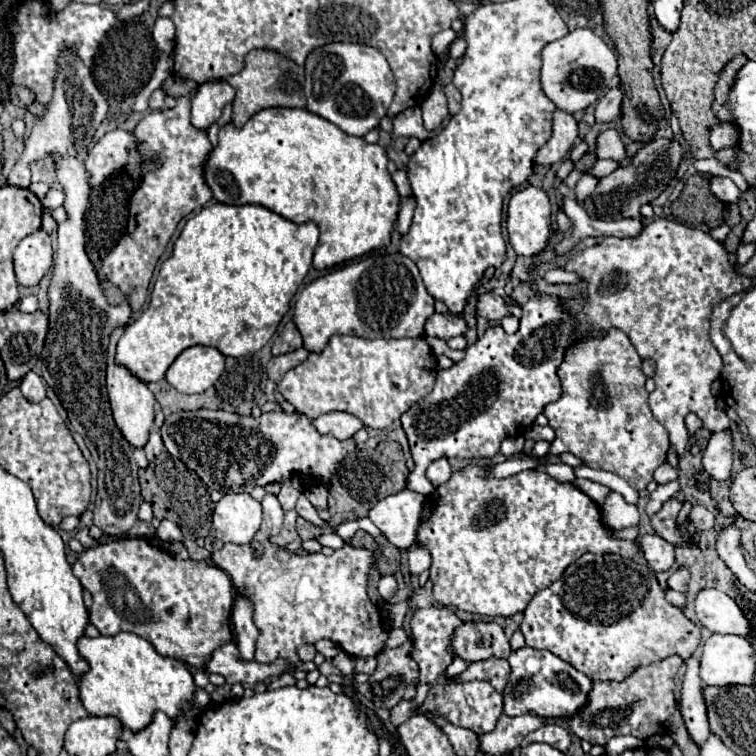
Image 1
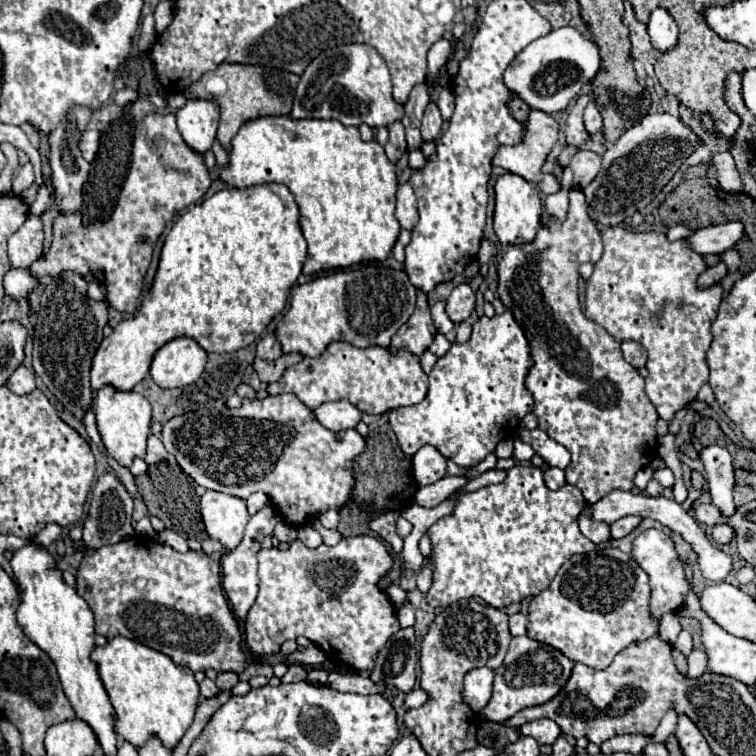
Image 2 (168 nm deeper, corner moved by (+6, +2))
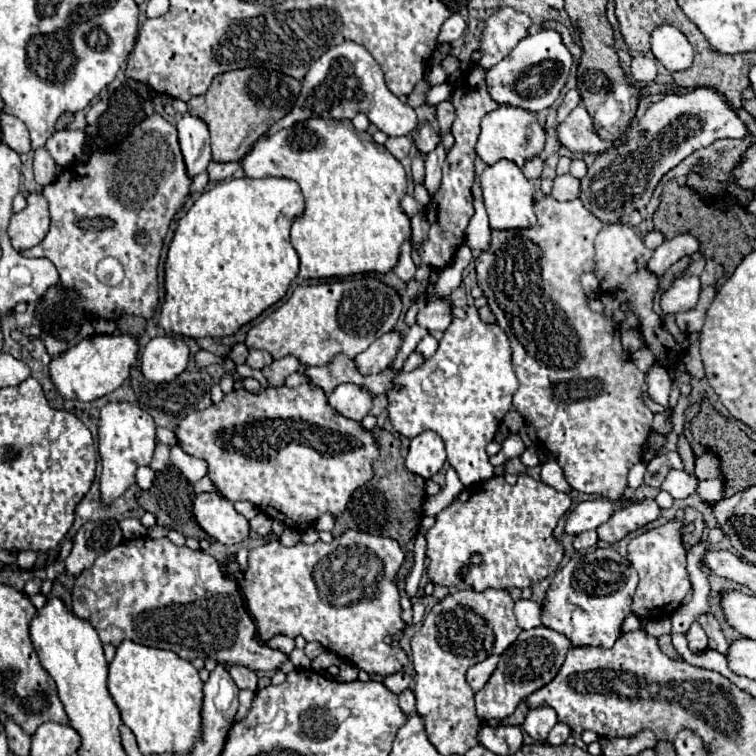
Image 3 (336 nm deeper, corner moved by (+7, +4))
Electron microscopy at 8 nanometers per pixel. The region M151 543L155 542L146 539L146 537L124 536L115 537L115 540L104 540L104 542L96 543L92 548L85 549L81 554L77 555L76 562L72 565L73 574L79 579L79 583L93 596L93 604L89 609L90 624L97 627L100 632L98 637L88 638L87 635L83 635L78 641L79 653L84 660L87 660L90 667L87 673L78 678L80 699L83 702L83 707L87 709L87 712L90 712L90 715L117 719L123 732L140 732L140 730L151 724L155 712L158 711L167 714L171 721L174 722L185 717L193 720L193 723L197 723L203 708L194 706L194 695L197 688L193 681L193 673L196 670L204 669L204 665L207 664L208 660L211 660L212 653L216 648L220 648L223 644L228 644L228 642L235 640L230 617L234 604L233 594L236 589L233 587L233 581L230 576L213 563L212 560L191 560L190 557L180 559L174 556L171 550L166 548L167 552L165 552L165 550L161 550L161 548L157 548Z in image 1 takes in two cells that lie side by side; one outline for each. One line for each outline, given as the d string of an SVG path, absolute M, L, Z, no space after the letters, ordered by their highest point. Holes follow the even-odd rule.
M115 537L115 540L96 543L76 556L73 574L93 596L90 624L97 627L102 636L115 636L121 632L141 636L161 656L183 662L192 673L203 670L216 648L235 640L230 621L236 591L233 581L212 560L180 559L171 550L166 548L165 552L151 543L155 542L146 537Z
M121 632L115 636L99 635L95 638L88 638L83 635L78 641L78 649L84 660L89 663L90 669L78 678L80 699L83 707L92 716L113 717L121 724L122 731L131 733L140 732L153 721L155 712L161 711L167 714L171 721L180 718L189 718L193 723L197 723L203 708L194 706L194 695L196 692L193 673L186 664L175 658L161 656L155 647L145 638L136 634Z

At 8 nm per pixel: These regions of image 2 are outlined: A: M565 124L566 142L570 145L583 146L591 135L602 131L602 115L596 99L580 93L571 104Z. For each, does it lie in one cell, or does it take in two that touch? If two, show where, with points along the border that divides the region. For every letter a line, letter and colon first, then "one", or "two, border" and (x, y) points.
A: two, border (592, 97), (586, 104), (582, 115), (584, 128), (590, 135)

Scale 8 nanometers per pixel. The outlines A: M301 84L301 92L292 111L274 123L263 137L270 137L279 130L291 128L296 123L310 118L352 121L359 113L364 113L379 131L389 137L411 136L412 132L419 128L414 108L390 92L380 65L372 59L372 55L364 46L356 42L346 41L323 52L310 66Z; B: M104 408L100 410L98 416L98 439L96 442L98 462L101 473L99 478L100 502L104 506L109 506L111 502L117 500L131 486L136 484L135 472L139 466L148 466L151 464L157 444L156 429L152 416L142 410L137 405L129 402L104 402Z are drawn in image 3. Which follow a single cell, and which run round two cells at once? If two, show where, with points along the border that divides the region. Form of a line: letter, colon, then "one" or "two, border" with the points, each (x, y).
A: one
B: one

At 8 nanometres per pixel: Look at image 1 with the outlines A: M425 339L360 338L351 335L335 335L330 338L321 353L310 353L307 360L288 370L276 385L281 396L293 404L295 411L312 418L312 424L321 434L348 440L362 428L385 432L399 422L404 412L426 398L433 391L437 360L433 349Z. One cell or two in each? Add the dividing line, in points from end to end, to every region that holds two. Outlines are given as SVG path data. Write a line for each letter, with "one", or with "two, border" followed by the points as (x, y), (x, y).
A: two, border (312, 419), (328, 411), (347, 411), (353, 414), (364, 426)

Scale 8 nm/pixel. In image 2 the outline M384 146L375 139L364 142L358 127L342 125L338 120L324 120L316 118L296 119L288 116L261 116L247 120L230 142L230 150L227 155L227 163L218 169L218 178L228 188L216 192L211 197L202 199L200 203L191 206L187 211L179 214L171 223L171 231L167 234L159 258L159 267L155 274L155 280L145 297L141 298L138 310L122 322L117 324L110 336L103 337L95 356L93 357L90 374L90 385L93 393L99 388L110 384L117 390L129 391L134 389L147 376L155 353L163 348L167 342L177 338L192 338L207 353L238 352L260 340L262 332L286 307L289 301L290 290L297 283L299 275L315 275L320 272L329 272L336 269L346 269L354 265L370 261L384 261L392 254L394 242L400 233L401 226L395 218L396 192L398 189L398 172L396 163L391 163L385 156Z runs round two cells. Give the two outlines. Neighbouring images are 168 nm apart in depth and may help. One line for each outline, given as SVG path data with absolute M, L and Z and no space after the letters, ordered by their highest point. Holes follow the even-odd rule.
M261 116L243 123L230 142L227 163L218 169L218 178L230 188L238 189L262 184L287 186L299 206L301 230L308 245L302 274L315 275L364 262L382 262L392 254L402 229L394 216L398 189L396 163L391 163L385 153L384 146L375 139L364 142L358 127L342 125L338 120Z
M262 184L245 189L228 187L225 190L216 192L209 198L204 197L200 203L196 203L196 205L191 206L187 211L177 216L177 219L171 223L171 231L167 234L164 241L155 280L153 280L151 288L149 288L145 297L141 298L138 310L124 321L119 322L110 336L103 337L103 341L93 357L90 374L90 385L93 393L96 393L99 388L107 384L117 388L117 390L129 391L134 389L135 385L150 376L155 353L163 348L167 342L177 338L192 338L207 353L219 354L238 352L238 350L245 349L254 342L258 342L268 324L286 307L285 305L290 297L290 290L296 285L299 275L302 274L303 263L306 260L308 251L307 241L303 237L303 231L301 230L299 206L297 206L297 201L295 201L289 188L284 184Z

